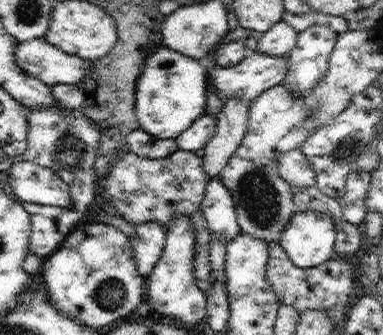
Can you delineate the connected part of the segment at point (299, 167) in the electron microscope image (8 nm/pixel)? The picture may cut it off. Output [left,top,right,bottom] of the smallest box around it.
[277,148,317,186]

